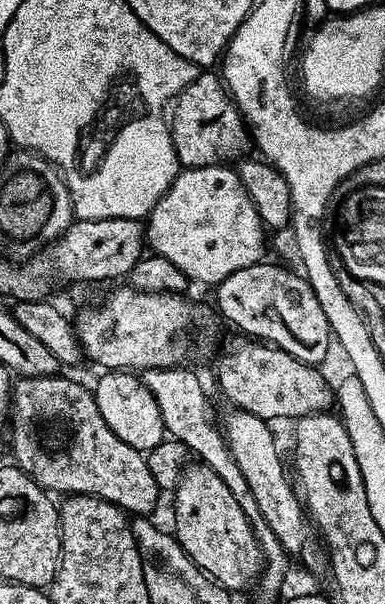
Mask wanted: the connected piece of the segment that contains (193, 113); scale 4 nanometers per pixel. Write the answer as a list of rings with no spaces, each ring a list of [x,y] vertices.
[[[213,72],[198,73],[197,79],[177,95],[171,106],[169,131],[173,133],[178,163],[191,170],[236,163],[246,157],[245,149],[251,146],[251,135],[239,108]]]

